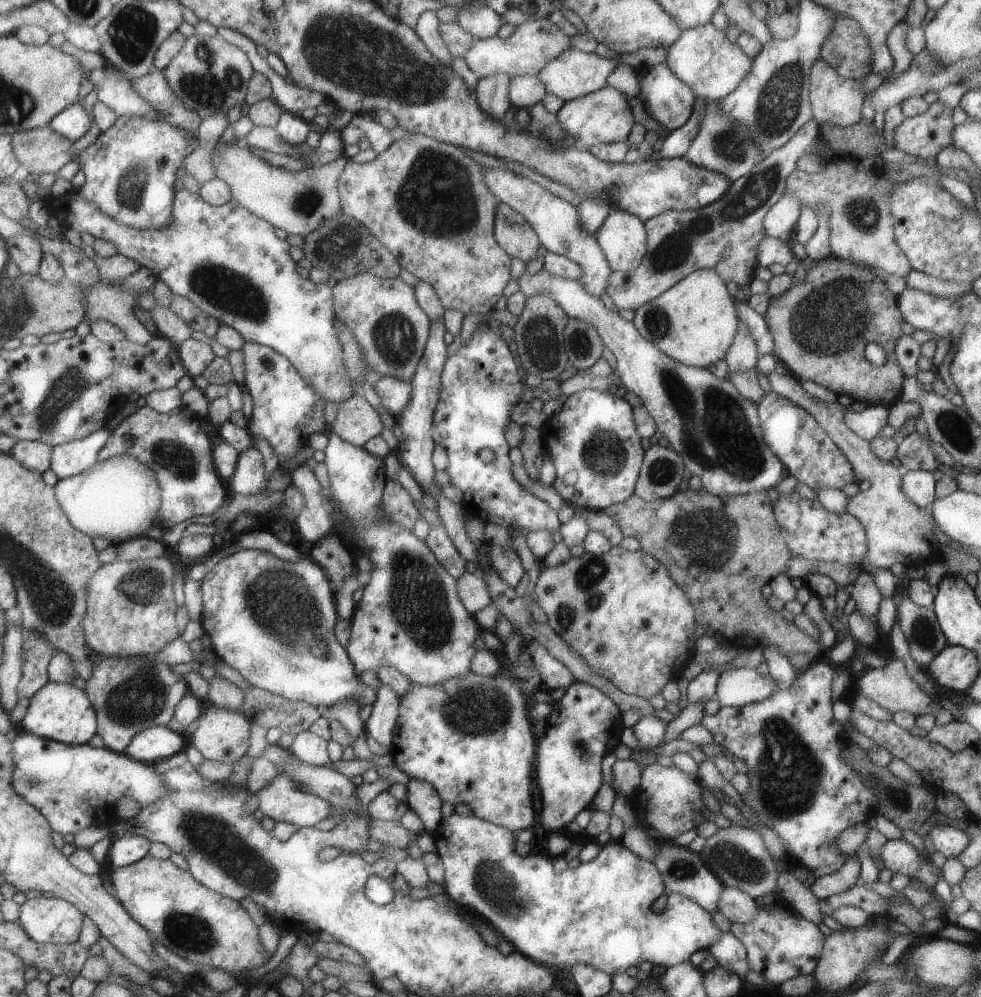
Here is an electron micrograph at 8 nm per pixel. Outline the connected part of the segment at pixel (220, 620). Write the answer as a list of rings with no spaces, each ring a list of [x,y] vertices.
[[[227,548],[218,553],[209,569],[207,569],[207,573],[203,578],[202,589],[204,592],[205,616],[201,623],[210,637],[215,657],[237,670],[253,687],[277,693],[292,701],[305,701],[315,706],[326,706],[329,708],[332,704],[350,696],[356,696],[362,702],[362,706],[372,706],[372,702],[376,699],[376,690],[362,683],[357,674],[356,666],[348,653],[348,649],[341,644],[336,635],[336,626],[341,619],[337,606],[337,592],[335,592],[332,580],[328,577],[326,570],[313,558],[301,559],[298,563],[294,563],[267,551]]]

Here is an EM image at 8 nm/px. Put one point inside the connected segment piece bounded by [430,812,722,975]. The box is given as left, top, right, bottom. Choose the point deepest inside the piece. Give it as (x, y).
(613, 912)

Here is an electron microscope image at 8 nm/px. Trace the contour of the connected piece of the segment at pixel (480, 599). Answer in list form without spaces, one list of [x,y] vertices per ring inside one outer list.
[[[467,571],[456,580],[456,591],[461,604],[470,615],[492,602],[486,582],[480,576]]]

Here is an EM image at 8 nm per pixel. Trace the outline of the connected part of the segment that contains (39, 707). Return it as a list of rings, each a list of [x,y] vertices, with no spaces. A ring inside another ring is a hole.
[[[47,683],[31,702],[26,717],[21,722],[29,733],[70,745],[84,745],[98,734],[98,714],[86,689],[70,683]]]

